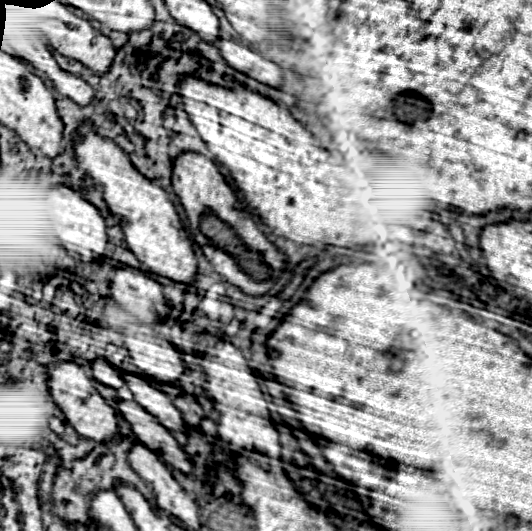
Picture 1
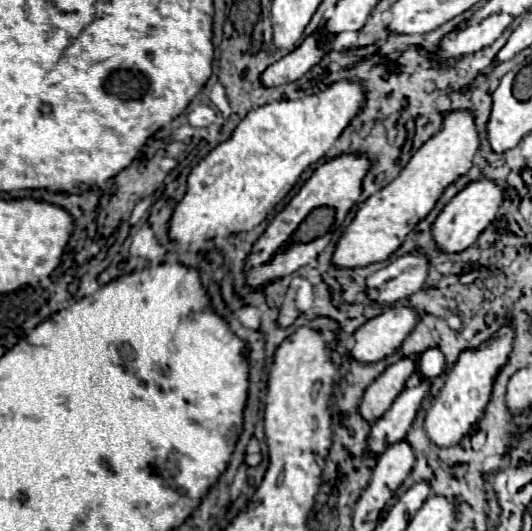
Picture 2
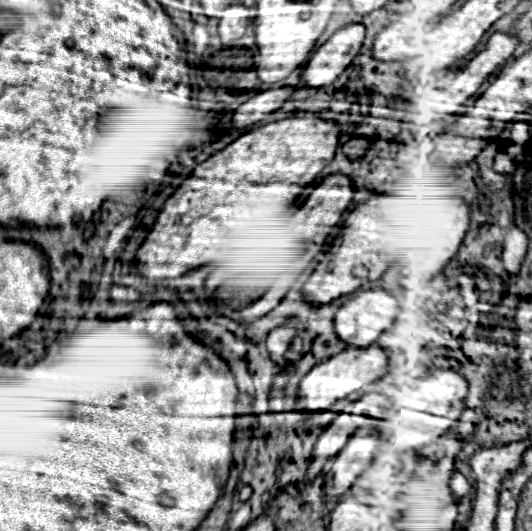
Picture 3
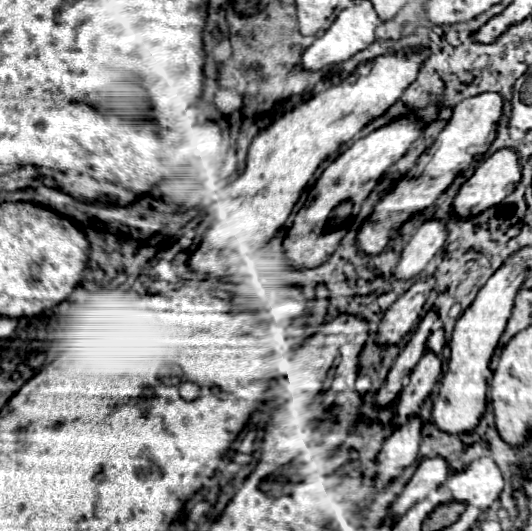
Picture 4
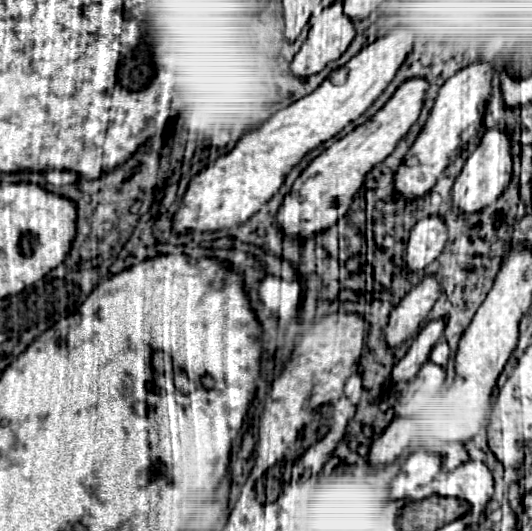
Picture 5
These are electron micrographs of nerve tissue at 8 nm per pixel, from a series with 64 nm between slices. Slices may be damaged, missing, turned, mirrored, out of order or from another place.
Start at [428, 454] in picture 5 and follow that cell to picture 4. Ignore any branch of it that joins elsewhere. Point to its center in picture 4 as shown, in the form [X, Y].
[431, 472]

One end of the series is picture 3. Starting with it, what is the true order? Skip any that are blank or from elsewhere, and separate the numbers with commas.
3, 1, 2, 4, 5

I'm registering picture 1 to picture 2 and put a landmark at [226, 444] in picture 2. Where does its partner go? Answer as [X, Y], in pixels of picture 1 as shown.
[320, 441]

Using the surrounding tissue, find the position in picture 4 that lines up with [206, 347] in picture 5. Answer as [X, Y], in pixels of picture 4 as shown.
[217, 360]

